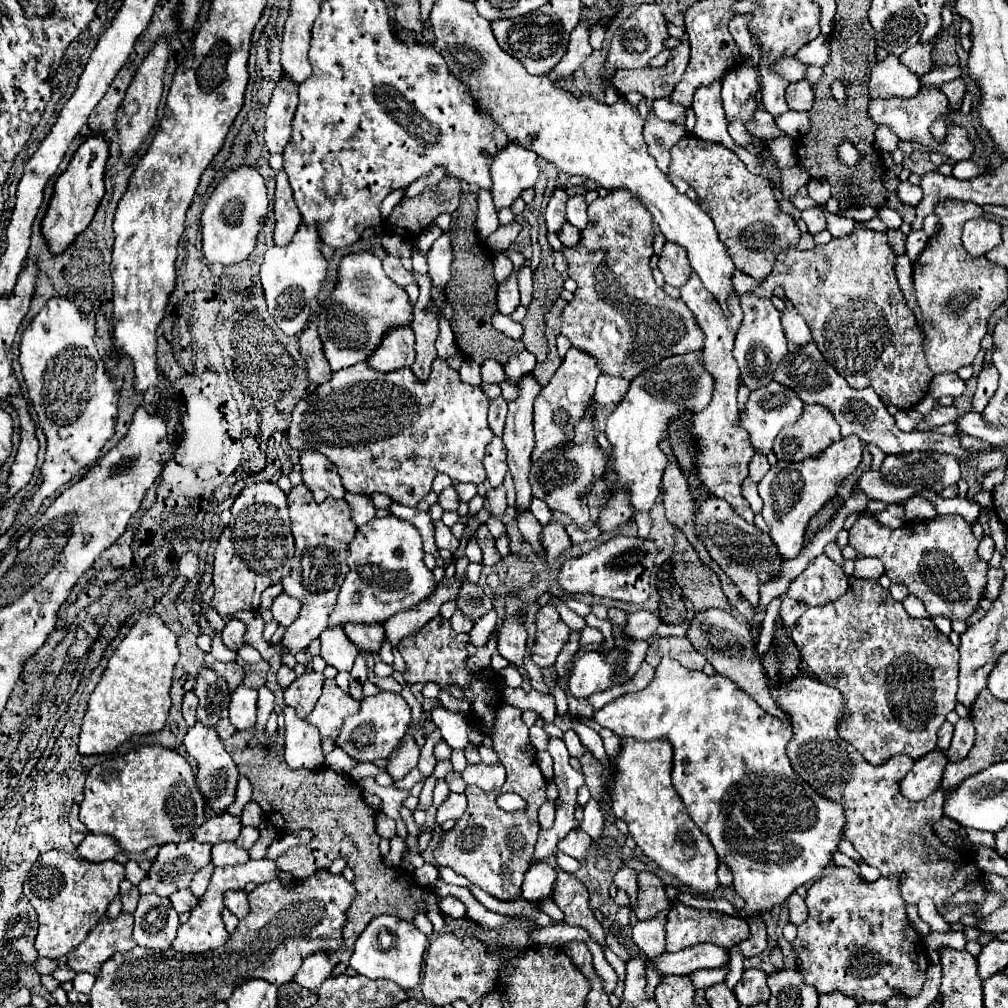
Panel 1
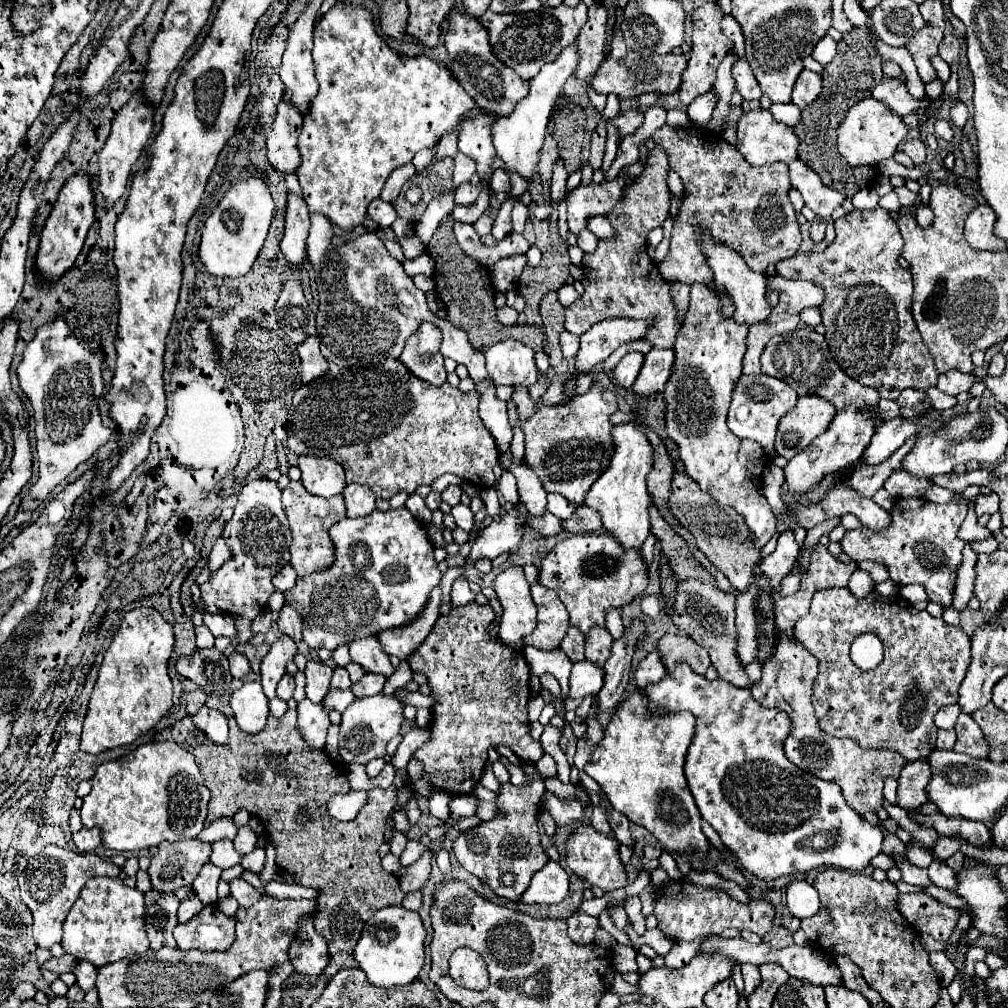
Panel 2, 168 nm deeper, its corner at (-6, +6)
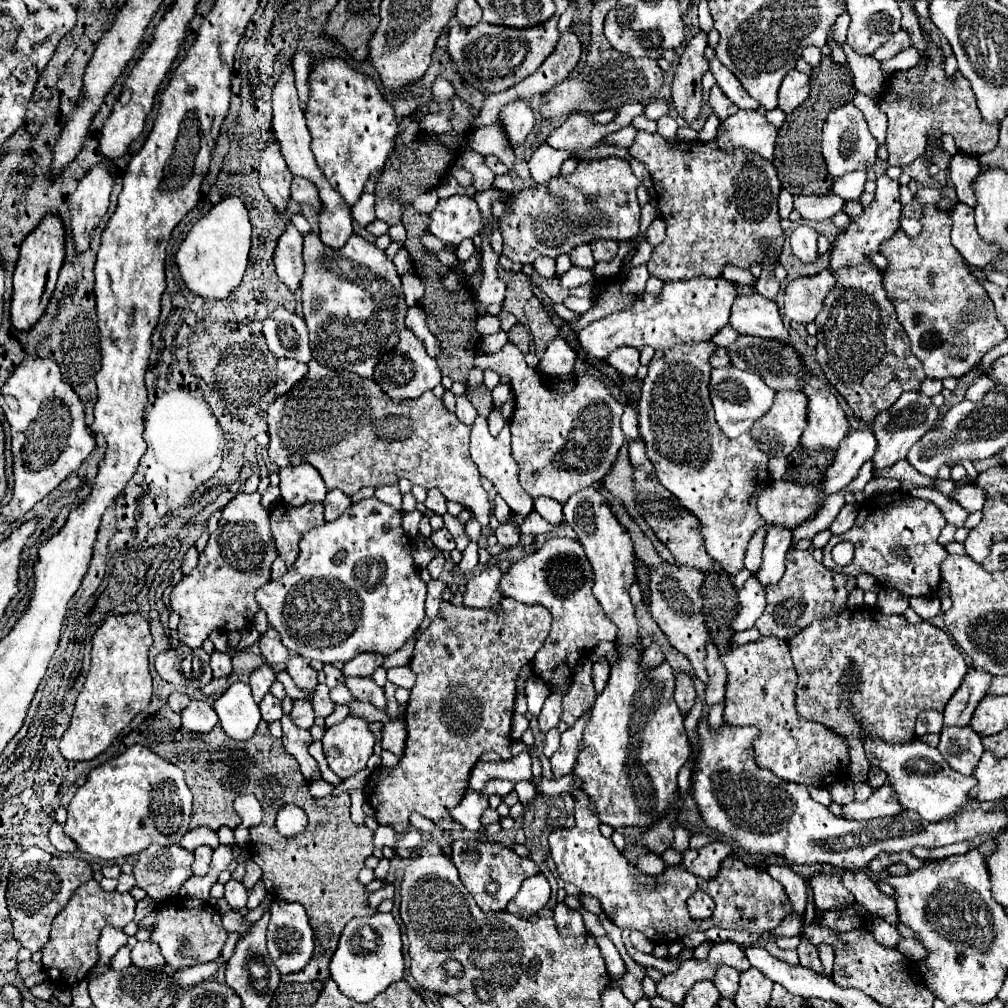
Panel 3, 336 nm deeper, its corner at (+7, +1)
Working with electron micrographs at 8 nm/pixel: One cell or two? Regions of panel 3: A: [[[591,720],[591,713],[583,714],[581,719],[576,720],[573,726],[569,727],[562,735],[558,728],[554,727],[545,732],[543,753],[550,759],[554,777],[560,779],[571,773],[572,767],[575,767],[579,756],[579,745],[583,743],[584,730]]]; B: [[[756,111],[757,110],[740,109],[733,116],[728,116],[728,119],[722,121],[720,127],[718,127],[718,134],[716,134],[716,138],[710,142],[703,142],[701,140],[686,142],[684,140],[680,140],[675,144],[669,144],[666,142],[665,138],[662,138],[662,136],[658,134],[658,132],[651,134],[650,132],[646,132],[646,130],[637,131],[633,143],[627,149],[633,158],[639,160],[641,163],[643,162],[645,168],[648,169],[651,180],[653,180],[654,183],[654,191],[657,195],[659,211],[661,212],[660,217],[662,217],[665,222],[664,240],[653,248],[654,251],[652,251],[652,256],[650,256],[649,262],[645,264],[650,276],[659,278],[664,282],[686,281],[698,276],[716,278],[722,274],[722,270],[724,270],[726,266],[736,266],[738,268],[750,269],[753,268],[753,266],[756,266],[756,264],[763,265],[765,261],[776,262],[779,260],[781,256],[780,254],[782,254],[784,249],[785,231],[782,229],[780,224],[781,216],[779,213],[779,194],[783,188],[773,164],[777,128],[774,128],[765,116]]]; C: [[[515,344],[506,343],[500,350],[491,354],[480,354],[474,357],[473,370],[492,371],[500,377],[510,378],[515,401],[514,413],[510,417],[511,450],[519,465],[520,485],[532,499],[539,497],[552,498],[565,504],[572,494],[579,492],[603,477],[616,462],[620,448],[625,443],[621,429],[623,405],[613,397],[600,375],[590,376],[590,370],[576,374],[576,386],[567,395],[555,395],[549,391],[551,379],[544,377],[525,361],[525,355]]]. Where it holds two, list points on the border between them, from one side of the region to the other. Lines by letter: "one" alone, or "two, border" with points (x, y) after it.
A: two, border (561, 735), (558, 746), (551, 755), (551, 758)
B: two, border (713, 140), (726, 151), (740, 149), (772, 161)
C: one

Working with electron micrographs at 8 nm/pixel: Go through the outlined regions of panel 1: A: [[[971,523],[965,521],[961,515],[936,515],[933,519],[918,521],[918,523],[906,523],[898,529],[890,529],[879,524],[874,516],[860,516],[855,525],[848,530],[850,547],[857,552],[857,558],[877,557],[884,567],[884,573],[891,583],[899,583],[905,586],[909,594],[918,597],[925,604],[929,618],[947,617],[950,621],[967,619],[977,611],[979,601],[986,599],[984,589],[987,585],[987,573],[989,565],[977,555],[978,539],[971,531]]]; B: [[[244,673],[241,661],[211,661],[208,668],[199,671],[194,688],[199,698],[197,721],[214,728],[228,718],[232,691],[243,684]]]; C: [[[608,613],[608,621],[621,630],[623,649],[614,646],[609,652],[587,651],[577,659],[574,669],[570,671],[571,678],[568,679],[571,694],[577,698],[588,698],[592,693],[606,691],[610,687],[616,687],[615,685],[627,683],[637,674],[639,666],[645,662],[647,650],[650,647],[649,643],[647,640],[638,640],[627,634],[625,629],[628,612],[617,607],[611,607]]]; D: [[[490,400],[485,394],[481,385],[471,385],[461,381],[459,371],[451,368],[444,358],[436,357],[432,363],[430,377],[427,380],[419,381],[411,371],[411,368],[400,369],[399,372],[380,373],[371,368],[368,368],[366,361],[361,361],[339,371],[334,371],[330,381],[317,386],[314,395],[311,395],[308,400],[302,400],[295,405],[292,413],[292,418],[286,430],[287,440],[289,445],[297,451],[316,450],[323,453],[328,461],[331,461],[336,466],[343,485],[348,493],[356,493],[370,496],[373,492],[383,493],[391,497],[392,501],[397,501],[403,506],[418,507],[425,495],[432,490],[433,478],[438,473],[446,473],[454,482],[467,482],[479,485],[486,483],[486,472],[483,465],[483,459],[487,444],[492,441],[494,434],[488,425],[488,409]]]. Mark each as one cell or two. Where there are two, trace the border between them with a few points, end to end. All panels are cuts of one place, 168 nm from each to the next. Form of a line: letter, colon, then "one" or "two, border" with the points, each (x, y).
A: one
B: two, border (209, 667), (226, 682), (231, 692)
C: one
D: one

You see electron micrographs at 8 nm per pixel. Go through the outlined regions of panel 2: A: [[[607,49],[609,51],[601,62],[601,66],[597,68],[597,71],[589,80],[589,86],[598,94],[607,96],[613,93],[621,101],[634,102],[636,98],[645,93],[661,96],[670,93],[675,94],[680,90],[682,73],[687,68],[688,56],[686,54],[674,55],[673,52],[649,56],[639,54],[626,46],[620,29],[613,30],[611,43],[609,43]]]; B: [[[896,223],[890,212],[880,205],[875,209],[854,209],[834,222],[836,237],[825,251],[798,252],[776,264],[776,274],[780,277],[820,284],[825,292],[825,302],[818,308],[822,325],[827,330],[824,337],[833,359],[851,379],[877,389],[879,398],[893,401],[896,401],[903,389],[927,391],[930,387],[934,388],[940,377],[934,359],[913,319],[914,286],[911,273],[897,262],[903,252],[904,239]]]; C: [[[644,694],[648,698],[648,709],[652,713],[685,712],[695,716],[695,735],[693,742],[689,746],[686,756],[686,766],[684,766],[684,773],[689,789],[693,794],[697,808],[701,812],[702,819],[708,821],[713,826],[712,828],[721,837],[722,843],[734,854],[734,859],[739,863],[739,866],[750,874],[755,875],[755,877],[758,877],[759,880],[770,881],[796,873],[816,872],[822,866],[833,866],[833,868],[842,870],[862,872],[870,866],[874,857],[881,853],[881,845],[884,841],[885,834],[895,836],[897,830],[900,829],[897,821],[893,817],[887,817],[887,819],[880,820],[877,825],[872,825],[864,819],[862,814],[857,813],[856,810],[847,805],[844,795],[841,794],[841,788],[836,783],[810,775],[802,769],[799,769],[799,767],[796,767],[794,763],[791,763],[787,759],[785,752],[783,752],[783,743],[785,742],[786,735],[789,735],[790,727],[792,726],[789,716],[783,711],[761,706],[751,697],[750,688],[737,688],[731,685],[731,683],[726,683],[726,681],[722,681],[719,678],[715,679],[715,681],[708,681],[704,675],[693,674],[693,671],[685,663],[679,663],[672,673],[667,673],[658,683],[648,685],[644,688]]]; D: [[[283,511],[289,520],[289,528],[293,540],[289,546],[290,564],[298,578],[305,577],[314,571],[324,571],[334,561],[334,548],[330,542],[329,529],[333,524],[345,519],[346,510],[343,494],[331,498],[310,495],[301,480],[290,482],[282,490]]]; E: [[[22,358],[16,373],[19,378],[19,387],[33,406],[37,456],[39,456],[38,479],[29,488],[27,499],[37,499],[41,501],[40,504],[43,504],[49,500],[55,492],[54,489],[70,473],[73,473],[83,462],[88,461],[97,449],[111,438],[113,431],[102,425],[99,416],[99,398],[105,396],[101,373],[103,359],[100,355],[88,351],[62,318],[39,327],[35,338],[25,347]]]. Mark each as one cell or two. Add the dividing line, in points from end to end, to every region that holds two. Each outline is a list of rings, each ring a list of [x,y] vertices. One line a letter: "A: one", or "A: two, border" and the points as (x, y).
A: one
B: one
C: one
D: one
E: one

